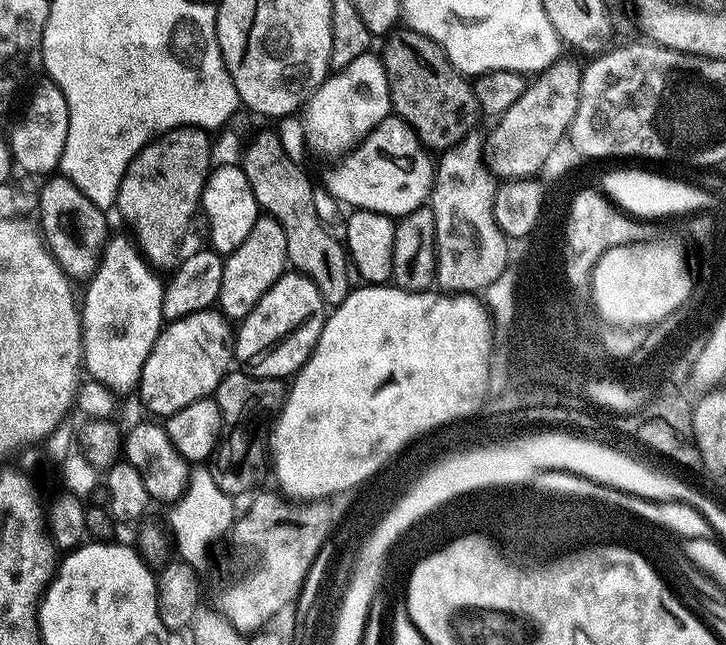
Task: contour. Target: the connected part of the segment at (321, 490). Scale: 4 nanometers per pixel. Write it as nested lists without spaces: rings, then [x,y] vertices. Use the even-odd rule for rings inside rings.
[[[356,286],[353,287],[352,291],[348,293],[346,299],[338,305],[335,305],[327,313],[324,329],[322,334],[318,338],[318,342],[314,346],[314,350],[310,354],[310,358],[306,363],[300,367],[300,371],[296,373],[295,376],[291,377],[290,387],[287,389],[284,398],[284,407],[280,409],[274,423],[270,428],[270,464],[271,467],[276,467],[276,480],[280,483],[279,489],[286,494],[304,499],[317,501],[322,500],[326,496],[330,496],[338,491],[344,491],[347,488],[355,489],[364,480],[370,479],[376,475],[382,468],[385,467],[393,458],[399,457],[401,453],[405,450],[404,444],[408,444],[411,440],[416,440],[419,438],[423,432],[432,432],[435,428],[440,428],[443,424],[452,424],[456,422],[464,422],[468,420],[468,417],[464,415],[465,410],[468,410],[471,414],[477,411],[474,406],[474,401],[480,400],[480,393],[482,391],[482,374],[484,369],[489,366],[489,360],[492,357],[492,347],[493,347],[493,319],[483,303],[475,295],[472,294],[449,294],[443,290],[429,290],[426,292],[407,292],[401,288],[395,286]]]

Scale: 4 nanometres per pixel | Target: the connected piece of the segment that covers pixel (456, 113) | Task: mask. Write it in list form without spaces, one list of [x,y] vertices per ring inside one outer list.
[[[409,28],[393,31],[384,43],[380,57],[390,86],[393,113],[415,129],[425,148],[446,151],[473,131],[480,116],[475,89],[446,58],[441,45]]]

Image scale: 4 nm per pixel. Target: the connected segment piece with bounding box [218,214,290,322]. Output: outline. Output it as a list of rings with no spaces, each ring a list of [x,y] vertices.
[[[262,214],[254,222],[254,230],[246,234],[242,246],[224,256],[219,311],[223,312],[229,321],[243,320],[250,314],[250,310],[254,310],[254,306],[258,306],[262,294],[266,294],[266,290],[270,290],[270,286],[274,286],[274,282],[278,282],[278,278],[282,278],[289,268],[286,230],[275,216]]]

